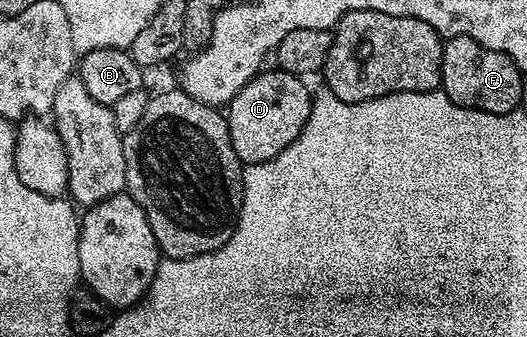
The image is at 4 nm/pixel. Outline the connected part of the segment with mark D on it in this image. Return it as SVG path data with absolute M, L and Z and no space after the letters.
M279 70L268 71L257 72L226 105L230 142L241 165L266 162L282 154L282 150L286 150L286 146L290 146L290 142L302 134L302 126L306 126L312 113L313 93L308 92L304 85L307 83L301 77Z

